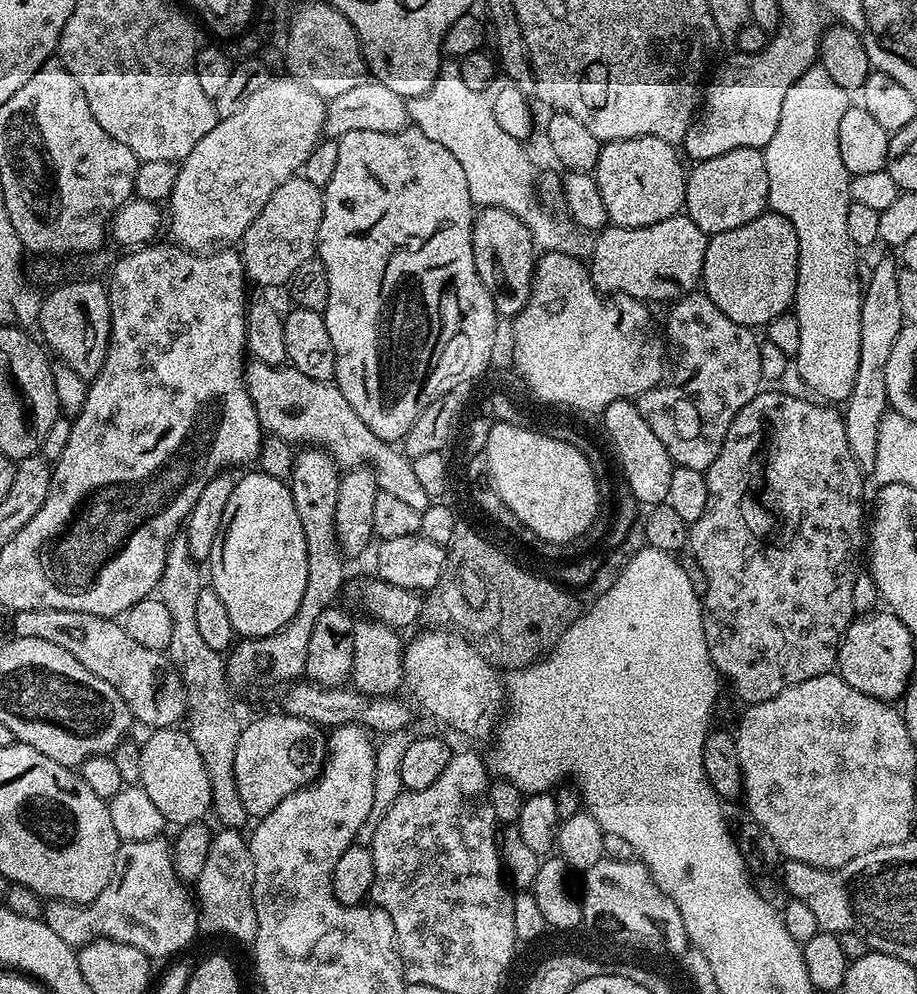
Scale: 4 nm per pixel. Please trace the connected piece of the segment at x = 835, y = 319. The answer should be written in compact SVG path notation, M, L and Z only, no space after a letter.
M808 68L806 74L794 81L790 90L786 90L778 130L774 130L774 138L770 138L768 145L762 149L770 182L768 208L786 218L790 226L794 226L794 234L798 234L800 257L794 311L798 326L802 329L802 346L798 346L798 354L794 357L794 372L800 375L801 382L810 391L817 392L812 394L824 402L844 402L848 399L859 362L862 279L856 269L858 249L852 243L850 230L846 230L846 214L854 202L852 186L846 166L842 166L842 154L838 151L838 126L842 122L842 114L846 114L850 106L848 96L849 89L838 86L838 82L834 82L824 68Z

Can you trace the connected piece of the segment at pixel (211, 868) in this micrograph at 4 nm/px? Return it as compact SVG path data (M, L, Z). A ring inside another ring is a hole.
M235 828L217 831L210 842L206 867L194 882L194 896L203 919L205 916L218 931L248 945L255 941L258 934L258 914L252 901L253 882L254 858L248 849L245 833Z

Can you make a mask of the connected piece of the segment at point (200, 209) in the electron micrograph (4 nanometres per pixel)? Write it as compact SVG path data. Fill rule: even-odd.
M281 74L277 78L269 78L263 86L252 95L242 106L242 110L238 110L234 114L230 114L230 118L217 119L214 130L210 130L210 134L206 134L206 138L202 138L202 142L198 142L198 146L194 146L194 150L190 150L190 154L185 160L179 161L178 178L174 182L174 190L172 195L166 201L166 236L171 243L178 248L184 248L188 252L205 253L209 250L219 249L221 246L235 245L246 234L246 230L250 226L250 222L254 222L254 218L258 218L258 214L262 210L262 206L266 206L266 202L270 198L270 194L274 194L274 190L278 190L278 186L282 186L282 182L291 180L303 169L306 158L310 158L310 150L314 150L314 146L320 143L325 135L324 121L328 119L328 105L324 97L314 94L314 90L310 90L306 86L302 86L302 82L298 82L294 77Z

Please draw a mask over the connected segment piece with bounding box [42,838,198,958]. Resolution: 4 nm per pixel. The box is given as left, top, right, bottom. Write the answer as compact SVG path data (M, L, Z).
M164 838L154 840L125 840L118 850L118 858L114 858L114 874L110 874L110 882L106 882L106 890L102 890L102 894L98 894L98 898L91 900L89 904L71 904L69 900L48 900L44 906L44 915L42 917L44 924L50 926L50 930L54 930L54 934L58 934L58 938L62 938L62 942L66 942L72 948L77 950L84 947L92 940L117 940L123 944L134 946L138 950L142 950L149 958L156 956L172 956L175 952L180 952L192 939L196 936L196 916L198 920L198 908L194 903L193 897L186 889L185 881L181 880L179 874L174 870L174 862L172 861L172 850L169 841Z

